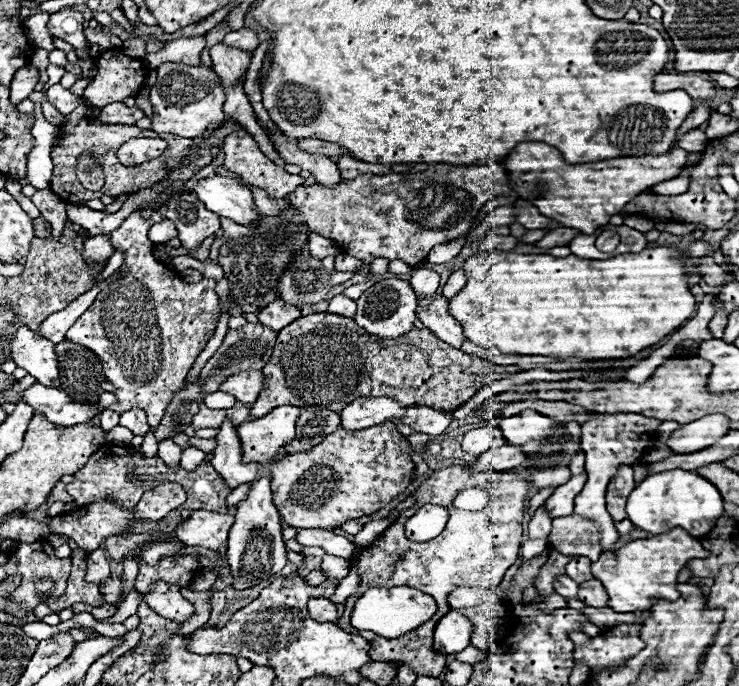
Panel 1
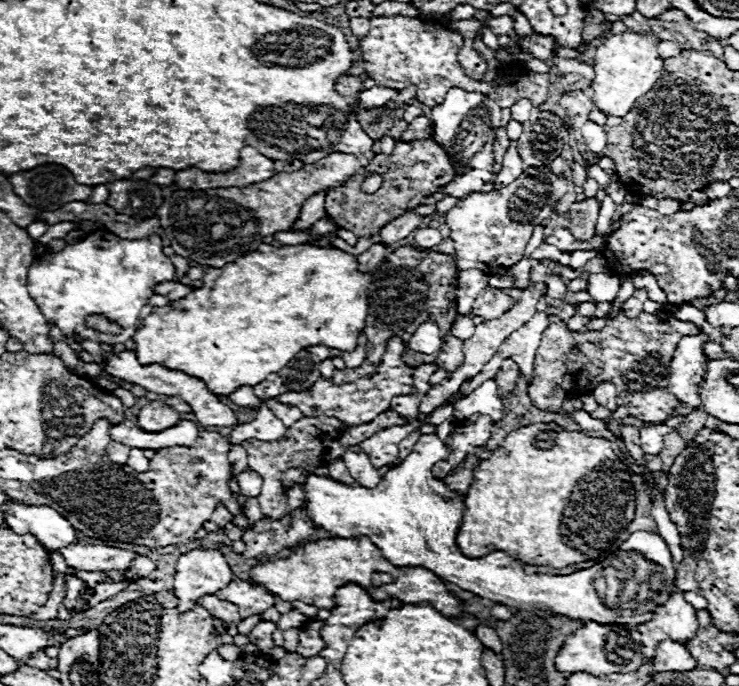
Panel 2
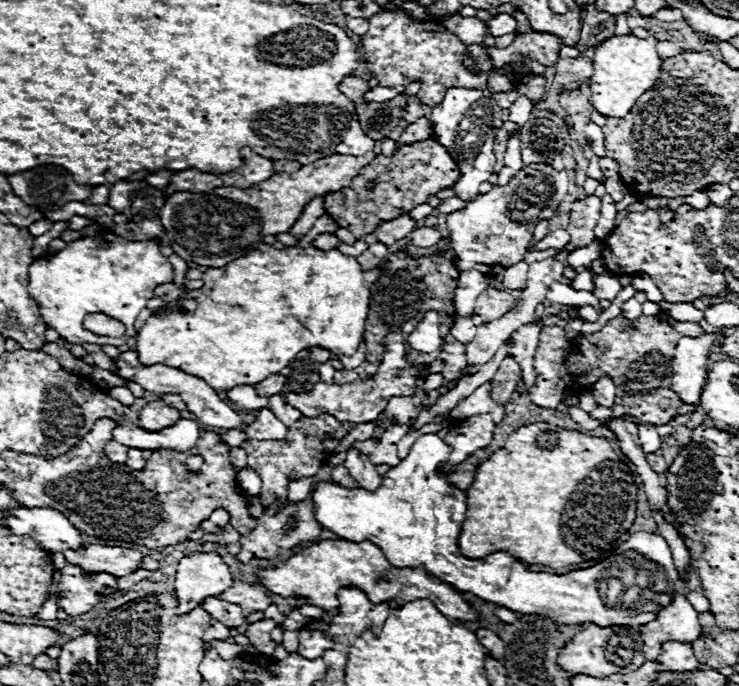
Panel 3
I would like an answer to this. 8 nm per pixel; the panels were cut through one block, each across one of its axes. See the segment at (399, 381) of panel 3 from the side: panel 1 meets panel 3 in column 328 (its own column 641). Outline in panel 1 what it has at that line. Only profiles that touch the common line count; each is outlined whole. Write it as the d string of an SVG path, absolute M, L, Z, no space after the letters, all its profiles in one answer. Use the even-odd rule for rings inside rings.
M668 358L658 370L656 376L648 378L644 384L634 382L586 382L586 380L562 380L562 382L532 382L522 384L516 392L506 392L506 400L498 402L522 402L528 398L542 398L542 400L564 400L576 406L584 406L598 414L616 414L616 412L632 412L642 416L652 416L658 420L676 420L678 424L690 424L700 420L712 412L722 408L720 394L712 394L710 402L704 402L706 380L710 376L712 362L702 358ZM690 396L690 398L686 398ZM682 404L682 412L680 412ZM674 406L674 414L672 414ZM684 406L692 406L692 412L684 414Z

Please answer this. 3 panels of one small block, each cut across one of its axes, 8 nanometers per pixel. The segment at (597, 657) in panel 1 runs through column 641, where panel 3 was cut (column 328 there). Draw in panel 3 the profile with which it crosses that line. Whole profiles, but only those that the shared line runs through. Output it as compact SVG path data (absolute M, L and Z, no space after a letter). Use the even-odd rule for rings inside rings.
M316 620L316 622L310 622L308 626L304 626L304 630L298 632L298 638L300 638L300 646L298 646L298 654L302 658L308 658L308 660L316 660L316 658L322 658L326 650L332 650L332 640L326 638L326 632L328 630L328 624L322 622L322 620Z

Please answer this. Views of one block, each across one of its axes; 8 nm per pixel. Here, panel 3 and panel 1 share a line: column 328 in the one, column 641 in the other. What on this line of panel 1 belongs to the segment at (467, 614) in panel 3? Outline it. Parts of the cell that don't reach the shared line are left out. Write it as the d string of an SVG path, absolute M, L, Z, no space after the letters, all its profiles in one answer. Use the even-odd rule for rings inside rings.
M672 528L670 532L656 534L646 540L632 540L620 550L602 552L596 562L592 562L592 574L598 578L608 594L608 606L614 612L636 612L648 610L652 606L652 598L676 600L676 584L678 572L686 568L686 564L694 558L708 558L710 552L702 548L702 544L688 536L682 528Z

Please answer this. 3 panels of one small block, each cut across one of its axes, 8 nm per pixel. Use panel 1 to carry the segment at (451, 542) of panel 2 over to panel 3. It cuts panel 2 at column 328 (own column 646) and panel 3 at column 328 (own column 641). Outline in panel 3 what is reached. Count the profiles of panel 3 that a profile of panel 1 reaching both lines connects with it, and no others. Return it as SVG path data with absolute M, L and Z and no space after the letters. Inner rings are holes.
M422 434L412 444L412 452L390 472L384 474L384 484L376 492L368 492L364 488L348 490L338 484L330 482L316 482L314 492L314 514L316 520L338 534L340 538L362 542L370 540L380 550L384 550L386 560L392 566L398 568L418 568L424 566L432 570L432 576L436 576L442 584L452 584L458 592L470 592L486 602L492 602L496 606L508 608L512 612L520 614L538 614L554 624L596 624L596 626L644 626L650 620L656 620L660 608L668 606L672 602L672 596L678 590L678 570L672 562L672 552L668 542L660 534L650 532L636 532L632 534L616 554L606 558L604 562L586 568L586 570L574 570L568 574L548 574L548 572L532 572L528 570L518 558L506 554L506 552L494 552L480 560L470 560L460 554L458 548L458 536L462 530L462 524L466 520L466 494L450 486L448 476L440 472L440 464L448 462L450 446L438 436L438 434Z

